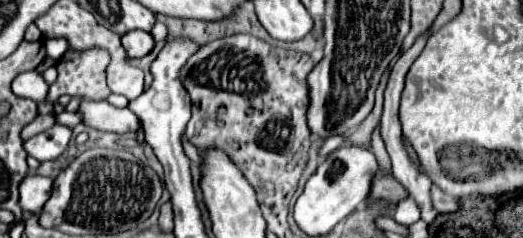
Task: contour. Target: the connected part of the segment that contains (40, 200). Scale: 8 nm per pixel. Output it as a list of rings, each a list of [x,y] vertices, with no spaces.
[[[34,174],[26,176],[20,184],[20,206],[22,206],[22,210],[38,216],[42,206],[50,198],[50,190],[52,190],[50,178],[34,176]]]

